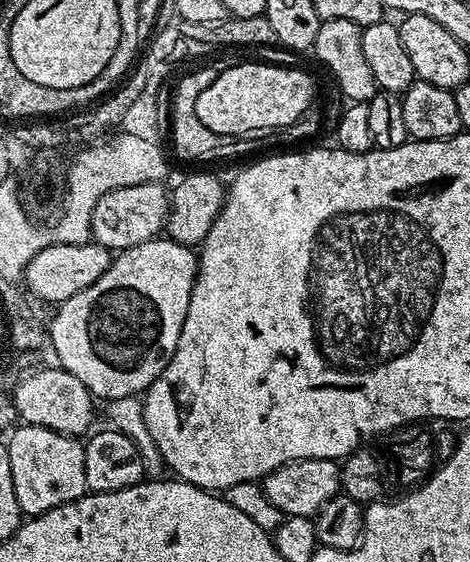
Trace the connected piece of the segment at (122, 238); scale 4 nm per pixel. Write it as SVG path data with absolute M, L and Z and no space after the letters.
M164 183L123 186L103 194L95 206L87 228L93 231L92 239L110 250L139 246L162 235L169 219L170 193Z

